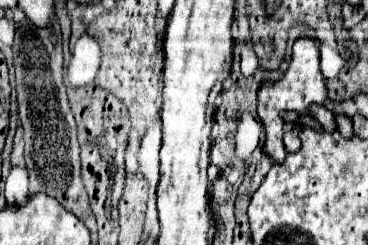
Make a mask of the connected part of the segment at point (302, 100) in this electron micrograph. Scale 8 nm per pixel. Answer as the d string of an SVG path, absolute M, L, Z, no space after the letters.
M298 39L292 49L292 61L284 77L276 83L264 83L262 89L258 91L258 117L266 129L266 143L264 143L264 153L274 161L280 163L286 157L286 149L282 143L282 125L284 119L282 115L286 111L294 111L298 115L306 115L310 105L324 105L326 101L326 81L320 73L320 51L318 43L312 39Z

